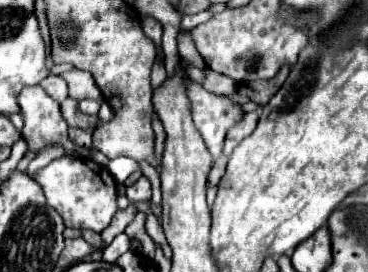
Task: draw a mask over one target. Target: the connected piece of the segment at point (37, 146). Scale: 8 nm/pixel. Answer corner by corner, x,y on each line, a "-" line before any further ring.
39,85
25,87
17,95
17,103
25,121
23,137
27,139
31,151
41,151
49,143
61,143
67,149
67,155
89,155
89,149
75,147
73,143
69,143
69,127
61,117
59,103
53,101

